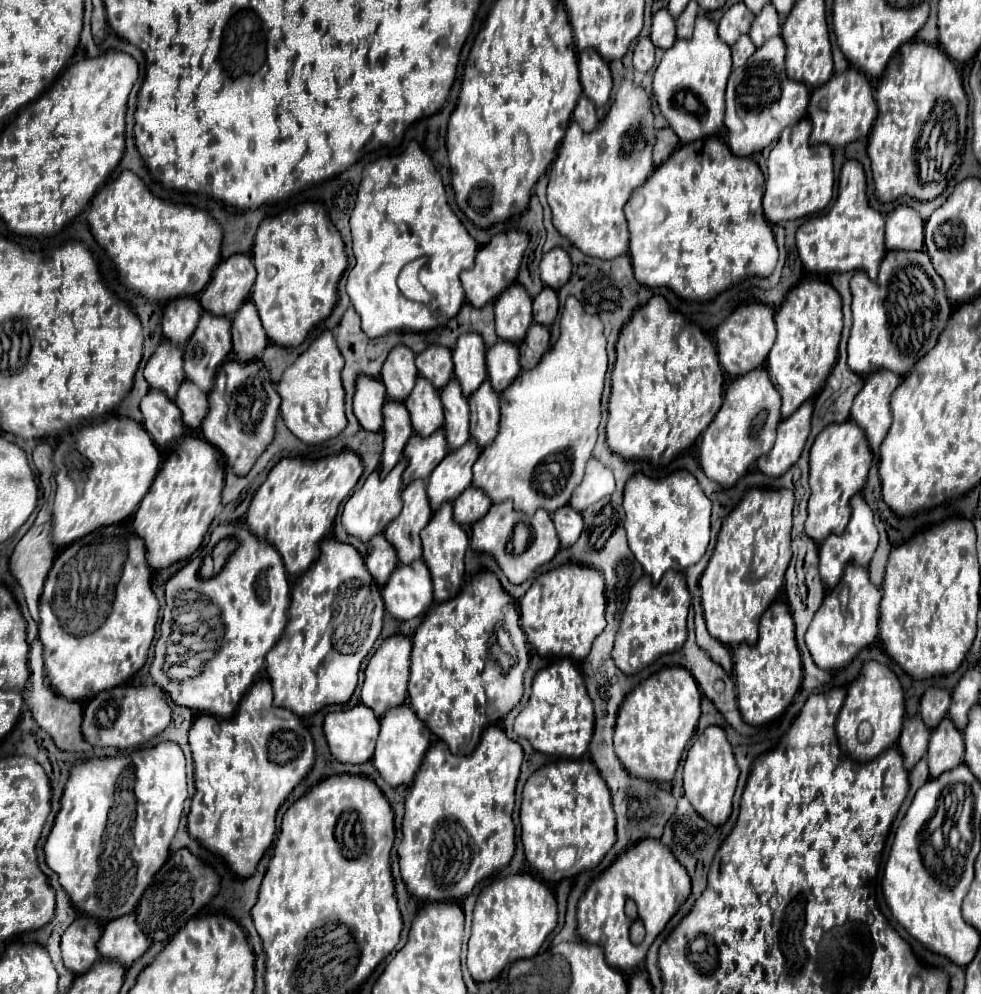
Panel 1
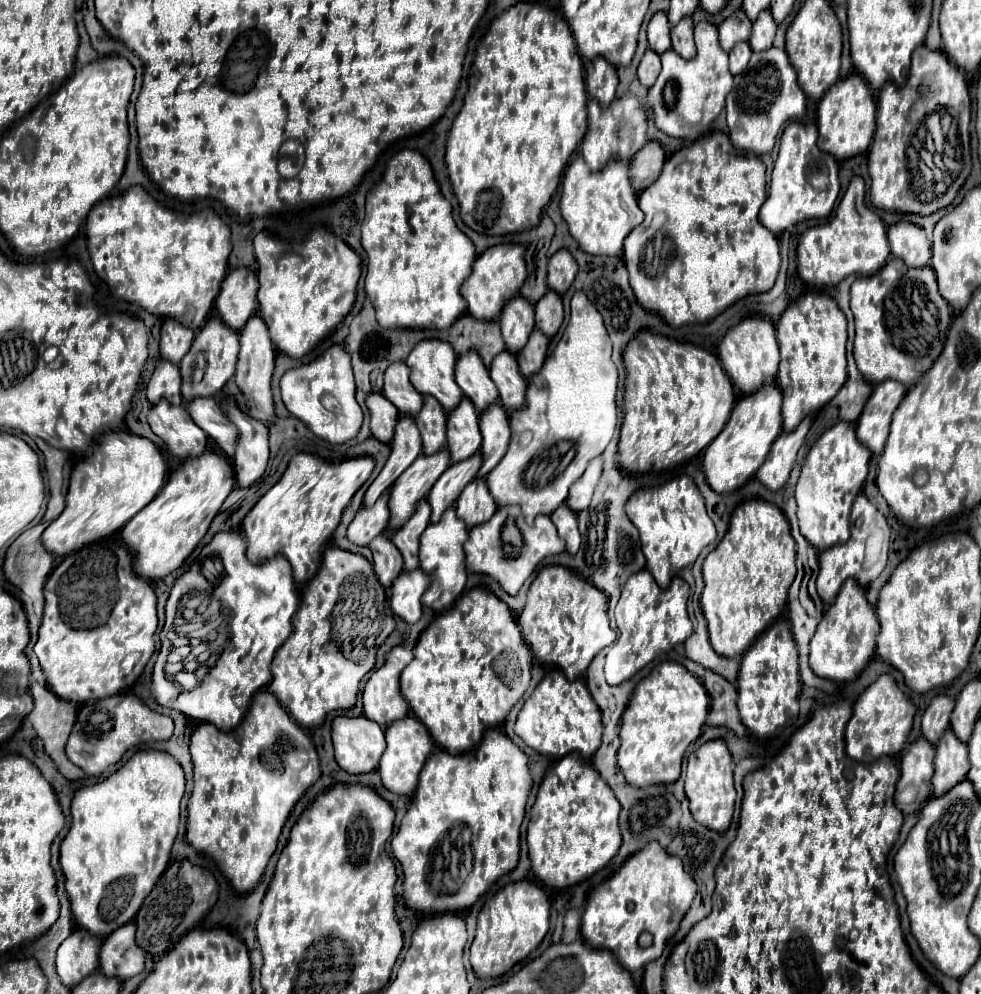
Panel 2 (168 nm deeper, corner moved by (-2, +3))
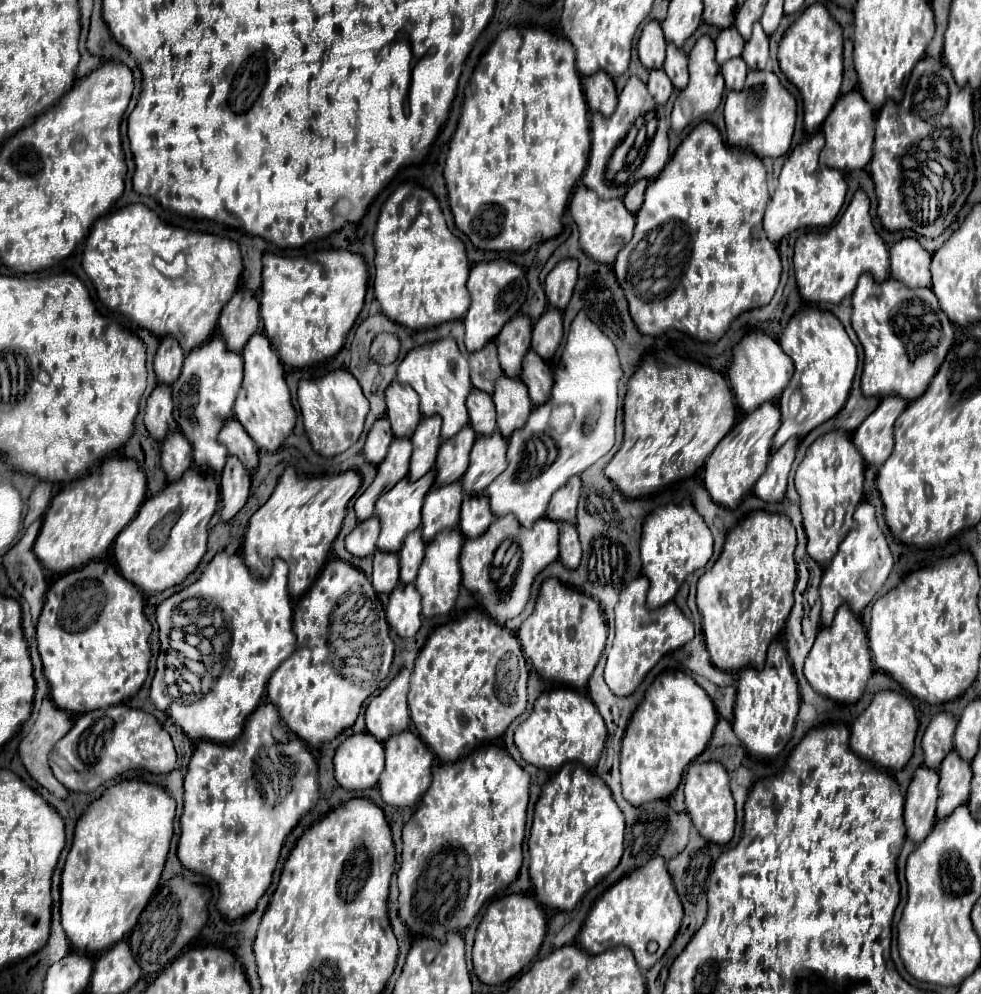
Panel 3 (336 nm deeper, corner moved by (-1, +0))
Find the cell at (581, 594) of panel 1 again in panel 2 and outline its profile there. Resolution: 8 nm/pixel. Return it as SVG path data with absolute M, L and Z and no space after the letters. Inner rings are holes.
M549 565L539 571L537 579L531 583L531 587L527 591L527 605L521 611L517 623L521 627L523 639L529 643L535 659L545 665L557 665L569 681L581 679L585 675L589 663L593 661L593 657L603 647L607 647L615 641L615 631L609 627L609 619L607 619L607 595L603 591L599 591L597 587L593 587L589 581L577 577L575 573L571 573L569 569L565 569L561 565Z

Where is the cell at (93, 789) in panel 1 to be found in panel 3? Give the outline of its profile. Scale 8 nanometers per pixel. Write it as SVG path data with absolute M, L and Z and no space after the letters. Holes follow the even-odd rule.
M142 778L122 780L106 788L106 792L100 798L86 806L74 830L74 842L64 864L60 886L62 928L72 948L88 954L98 954L108 950L116 942L124 940L124 936L134 928L152 892L160 882L170 840L174 834L174 814L176 800L172 798L172 794L166 788L158 784L148 784Z

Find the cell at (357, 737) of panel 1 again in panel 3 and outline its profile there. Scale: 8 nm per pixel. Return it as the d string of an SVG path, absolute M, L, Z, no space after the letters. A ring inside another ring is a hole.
M368 732L348 736L334 754L334 776L346 790L376 786L384 770L384 746Z

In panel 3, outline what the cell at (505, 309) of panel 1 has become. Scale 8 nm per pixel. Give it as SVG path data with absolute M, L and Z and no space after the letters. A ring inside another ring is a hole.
M516 314L496 336L498 358L504 374L518 376L524 354L530 348L532 320L526 314Z

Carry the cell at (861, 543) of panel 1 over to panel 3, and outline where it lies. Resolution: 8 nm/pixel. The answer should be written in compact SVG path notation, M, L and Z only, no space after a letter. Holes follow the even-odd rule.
M862 500L862 504L856 508L854 520L858 526L848 532L844 542L838 546L836 556L830 564L824 568L824 578L820 584L820 600L822 600L822 624L830 626L834 612L840 604L848 604L856 614L860 614L866 604L878 594L878 590L884 586L892 566L894 558L886 544L886 538L876 522L876 510L870 502Z

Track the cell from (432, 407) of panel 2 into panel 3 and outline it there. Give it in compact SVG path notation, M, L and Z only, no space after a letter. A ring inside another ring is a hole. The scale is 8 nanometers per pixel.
M428 416L428 418L420 420L416 432L412 434L414 452L412 452L412 466L410 466L408 478L412 478L412 480L422 478L428 470L434 468L436 454L442 444L440 426L442 426L442 422L436 416Z

